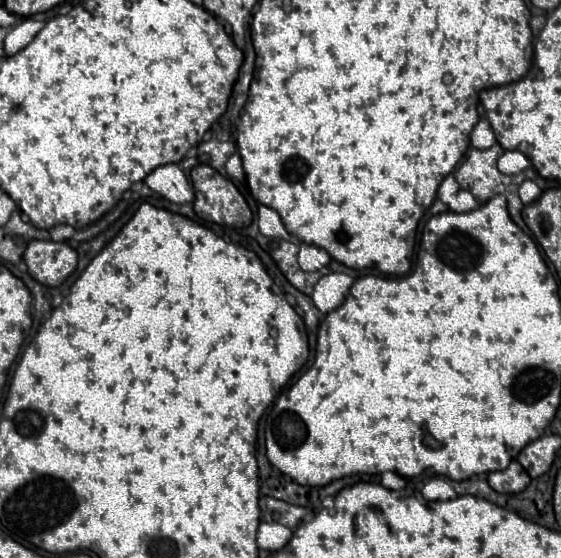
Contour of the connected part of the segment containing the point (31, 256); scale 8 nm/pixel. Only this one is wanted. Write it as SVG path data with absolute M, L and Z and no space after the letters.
M31 240L23 260L29 266L29 274L45 286L63 284L77 268L77 252L65 242Z

